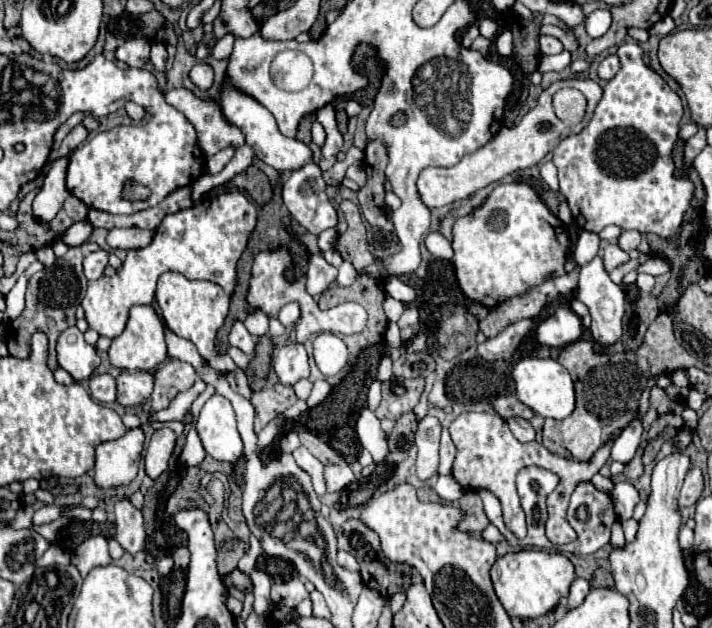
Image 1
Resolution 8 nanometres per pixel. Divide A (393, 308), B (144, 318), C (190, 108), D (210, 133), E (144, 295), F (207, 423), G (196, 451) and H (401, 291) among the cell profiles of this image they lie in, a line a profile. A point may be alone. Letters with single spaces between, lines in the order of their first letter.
A
B
C D
E
F
G
H

